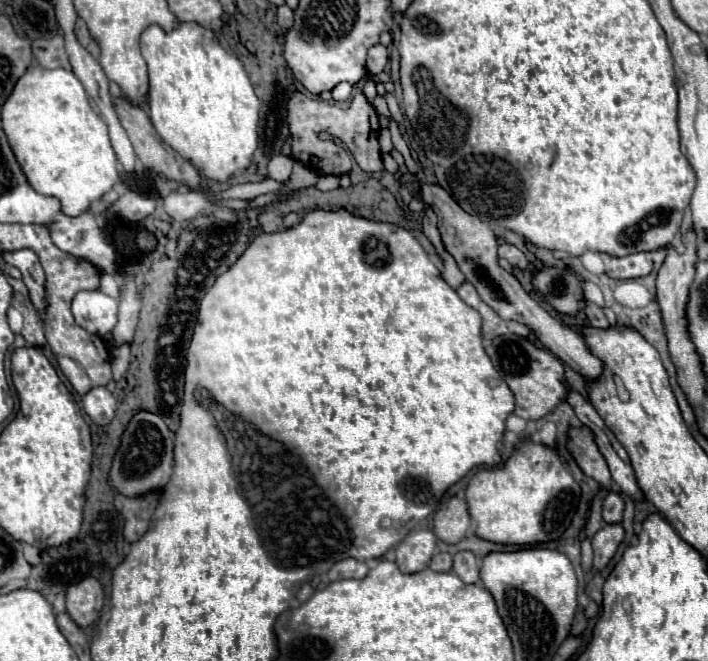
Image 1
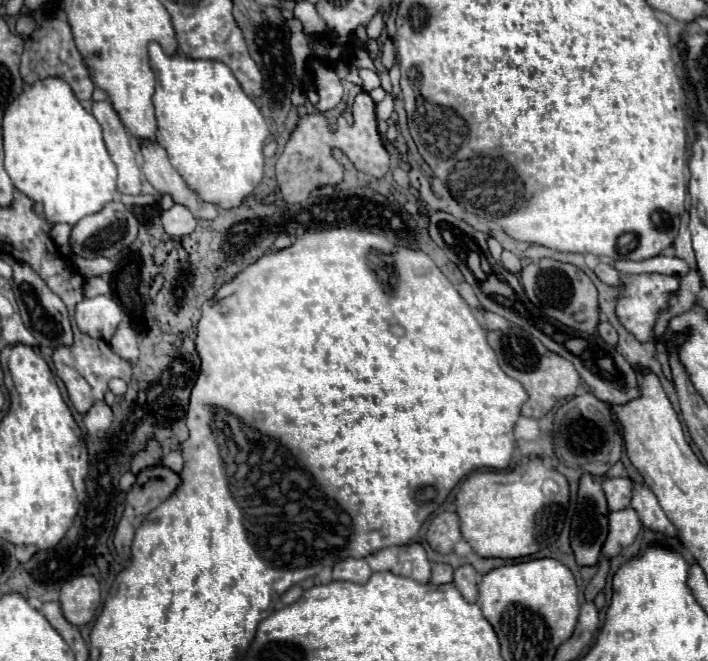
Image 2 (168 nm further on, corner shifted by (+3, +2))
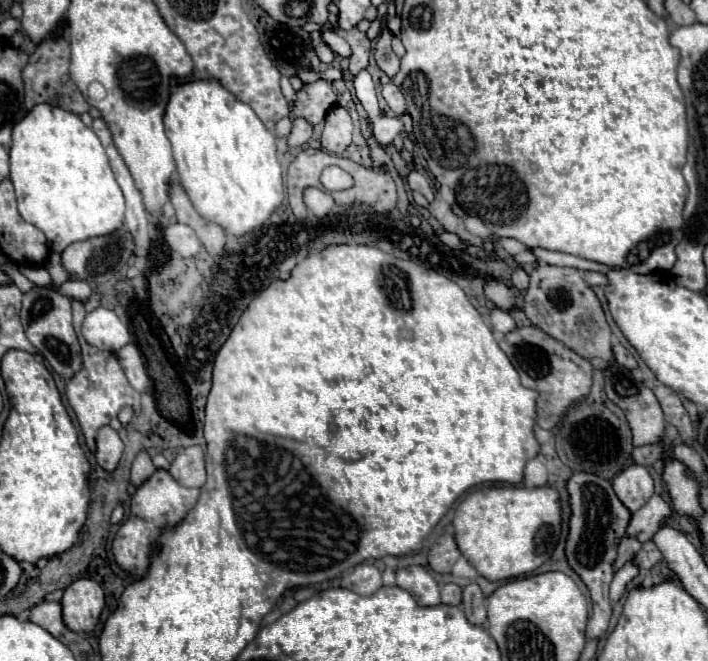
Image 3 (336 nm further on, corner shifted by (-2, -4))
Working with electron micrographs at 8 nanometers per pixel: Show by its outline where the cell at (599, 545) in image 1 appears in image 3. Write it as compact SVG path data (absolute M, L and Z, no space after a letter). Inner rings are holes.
M653 495L639 511L631 513L627 535L637 537L639 543L649 541L657 533L659 523L663 523L667 515L671 515L669 503L665 503L659 495Z

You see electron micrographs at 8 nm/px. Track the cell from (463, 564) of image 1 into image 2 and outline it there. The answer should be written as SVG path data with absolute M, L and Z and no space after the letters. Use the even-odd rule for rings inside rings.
M462 565L454 571L454 585L468 603L476 603L478 599L478 579L480 575L472 565Z

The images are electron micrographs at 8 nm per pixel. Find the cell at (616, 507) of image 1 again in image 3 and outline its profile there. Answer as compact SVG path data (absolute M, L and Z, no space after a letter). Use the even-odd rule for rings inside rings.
M629 465L613 479L613 489L619 501L633 513L641 509L653 495L653 477L643 465Z

